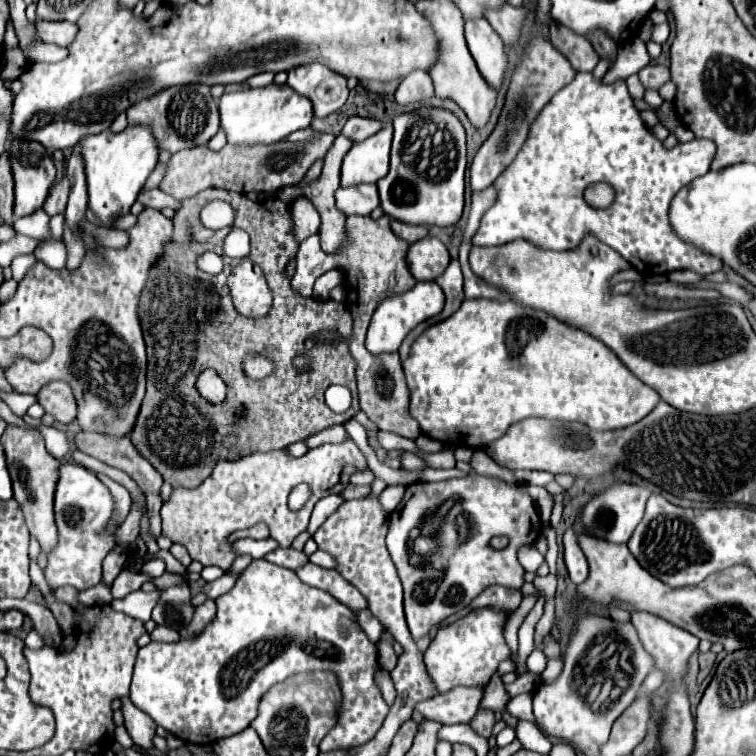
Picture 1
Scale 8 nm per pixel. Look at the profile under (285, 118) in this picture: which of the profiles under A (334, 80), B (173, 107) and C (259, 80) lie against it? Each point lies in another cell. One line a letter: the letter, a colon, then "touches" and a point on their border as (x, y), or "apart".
A: touches (305, 97)
B: touches (218, 113)
C: touches (258, 87)

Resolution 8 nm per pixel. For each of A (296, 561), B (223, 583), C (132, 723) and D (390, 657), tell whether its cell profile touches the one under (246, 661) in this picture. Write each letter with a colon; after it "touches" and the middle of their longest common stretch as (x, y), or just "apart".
A: touches (279, 565)
B: touches (230, 589)
C: touches (142, 711)
D: touches (376, 653)

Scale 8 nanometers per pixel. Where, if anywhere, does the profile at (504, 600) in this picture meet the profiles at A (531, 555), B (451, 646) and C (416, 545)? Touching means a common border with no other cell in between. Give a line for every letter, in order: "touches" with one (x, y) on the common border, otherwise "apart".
A: apart
B: touches (491, 609)
C: touches (494, 585)

